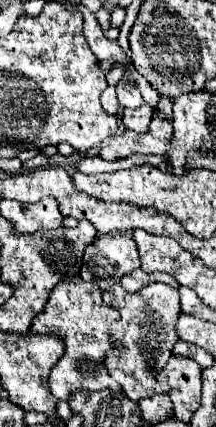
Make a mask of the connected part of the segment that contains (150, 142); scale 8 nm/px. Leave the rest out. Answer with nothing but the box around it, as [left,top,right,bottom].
[99,112,172,160]

